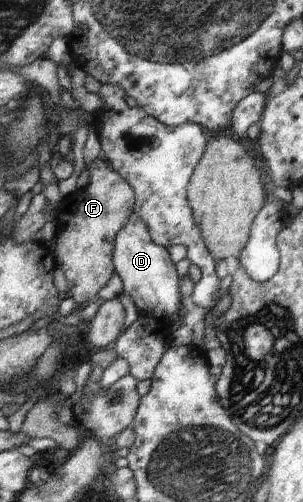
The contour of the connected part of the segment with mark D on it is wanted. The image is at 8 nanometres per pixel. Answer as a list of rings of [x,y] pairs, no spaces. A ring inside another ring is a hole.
[[[132,212],[115,234],[111,252],[113,272],[123,284],[123,293],[132,299],[140,313],[160,319],[164,326],[178,310],[182,297],[178,292],[178,275],[164,247],[150,240],[145,224]]]

